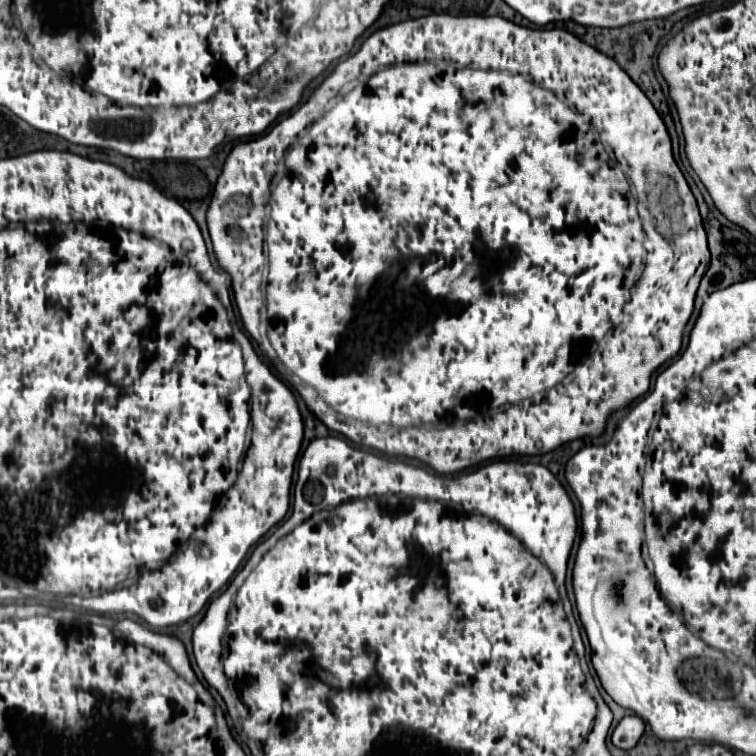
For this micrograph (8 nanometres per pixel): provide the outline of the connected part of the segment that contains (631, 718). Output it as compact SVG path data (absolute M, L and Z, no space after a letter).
M627 715L619 721L619 725L615 727L613 735L611 735L611 741L615 747L621 747L621 749L633 749L637 745L637 741L641 739L643 735L643 729L645 729L645 723L641 717L637 715Z

